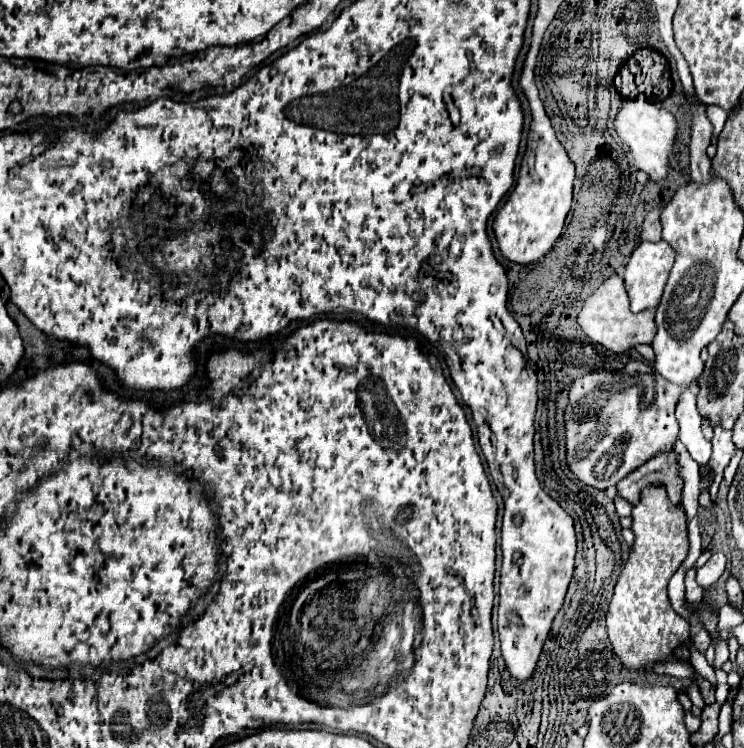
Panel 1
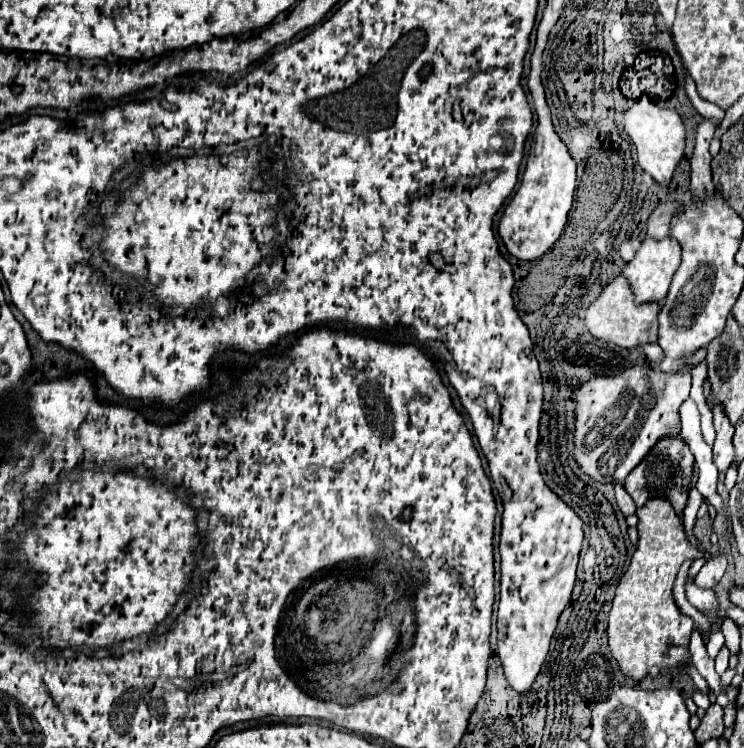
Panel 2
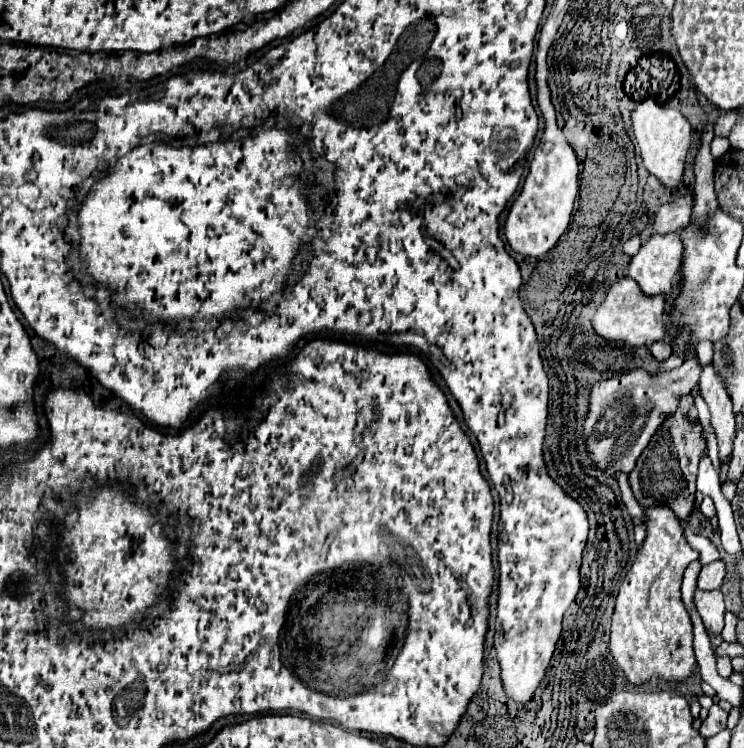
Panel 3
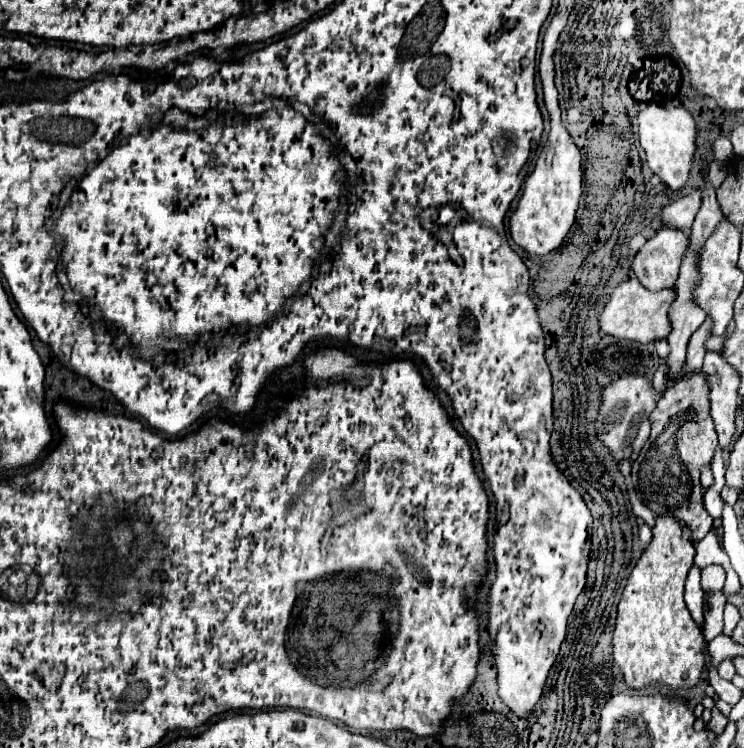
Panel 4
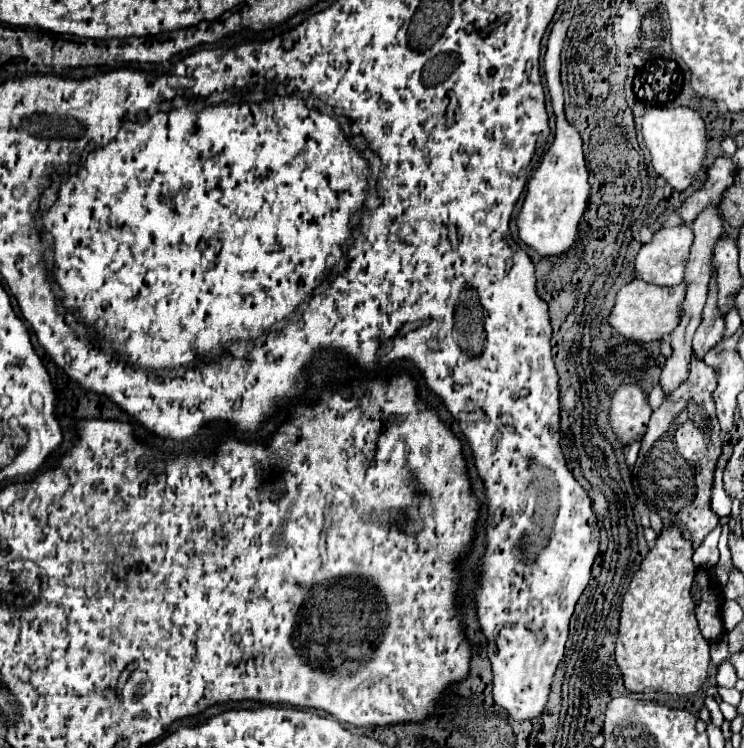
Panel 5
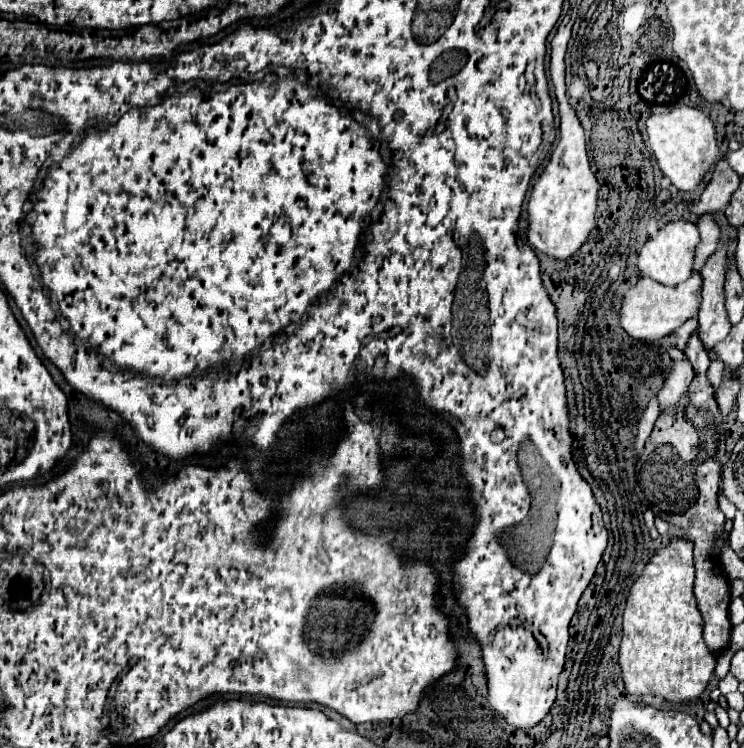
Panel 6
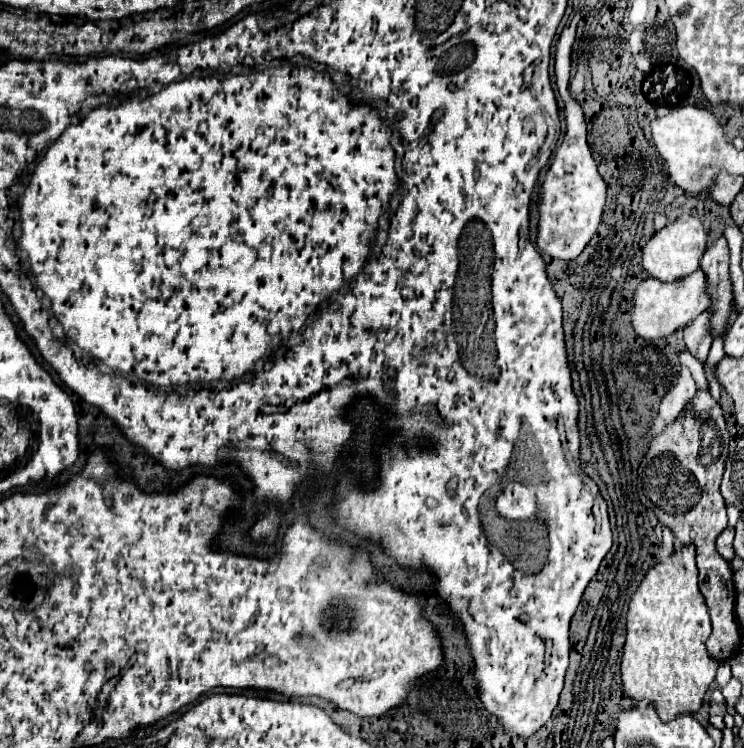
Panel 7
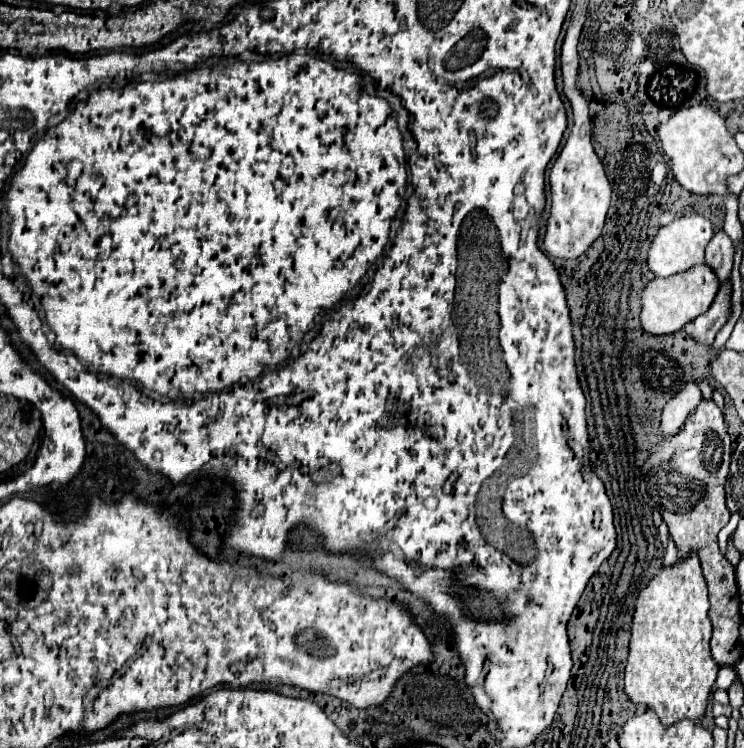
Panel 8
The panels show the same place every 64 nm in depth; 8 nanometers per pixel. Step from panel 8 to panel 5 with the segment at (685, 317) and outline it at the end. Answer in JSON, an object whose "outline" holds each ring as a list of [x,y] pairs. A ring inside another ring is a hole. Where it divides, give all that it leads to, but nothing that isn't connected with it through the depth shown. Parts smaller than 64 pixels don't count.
{"outline":[[[636,278],[618,292],[616,306],[608,318],[608,324],[614,326],[624,338],[628,338],[632,342],[660,340],[680,324],[686,288],[688,288],[688,284],[678,284],[678,286],[666,288],[666,286],[648,284],[642,278]]]}

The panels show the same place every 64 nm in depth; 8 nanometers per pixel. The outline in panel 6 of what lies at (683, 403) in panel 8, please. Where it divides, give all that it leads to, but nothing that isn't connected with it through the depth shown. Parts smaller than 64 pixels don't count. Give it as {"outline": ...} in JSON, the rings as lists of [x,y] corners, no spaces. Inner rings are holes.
{"outline":[[[674,362],[672,372],[668,374],[664,388],[658,394],[660,410],[678,406],[680,400],[684,400],[684,396],[688,394],[692,378],[694,378],[694,372],[692,372],[692,366],[688,362]]]}

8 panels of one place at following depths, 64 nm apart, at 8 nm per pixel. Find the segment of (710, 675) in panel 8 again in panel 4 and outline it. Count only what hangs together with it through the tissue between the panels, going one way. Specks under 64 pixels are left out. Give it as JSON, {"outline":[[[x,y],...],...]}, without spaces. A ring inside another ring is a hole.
{"outline":[[[658,516],[652,528],[654,538],[628,576],[618,604],[616,630],[612,638],[614,662],[620,666],[630,688],[664,684],[674,690],[694,688],[706,668],[706,638],[696,626],[686,602],[684,584],[696,554],[690,540],[682,538],[680,524],[672,516]]]}

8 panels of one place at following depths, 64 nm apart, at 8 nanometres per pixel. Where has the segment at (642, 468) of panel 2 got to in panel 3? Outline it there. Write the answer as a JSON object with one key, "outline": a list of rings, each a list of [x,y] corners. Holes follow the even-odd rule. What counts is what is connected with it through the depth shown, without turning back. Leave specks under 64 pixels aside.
{"outline":[[[690,392],[690,394],[680,396],[678,410],[664,418],[664,422],[652,436],[652,442],[644,448],[634,470],[628,474],[632,492],[634,492],[636,500],[642,504],[642,508],[666,506],[680,520],[688,520],[694,514],[698,464],[708,450],[708,444],[704,438],[704,428],[702,428],[700,420],[696,420],[696,422],[688,420],[688,412],[692,408],[694,408],[694,394]]]}

